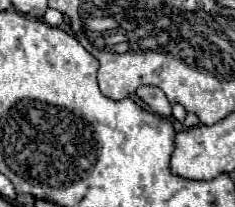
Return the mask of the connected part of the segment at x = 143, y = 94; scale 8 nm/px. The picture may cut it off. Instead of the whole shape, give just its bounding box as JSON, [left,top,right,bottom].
[137,87,171,119]

